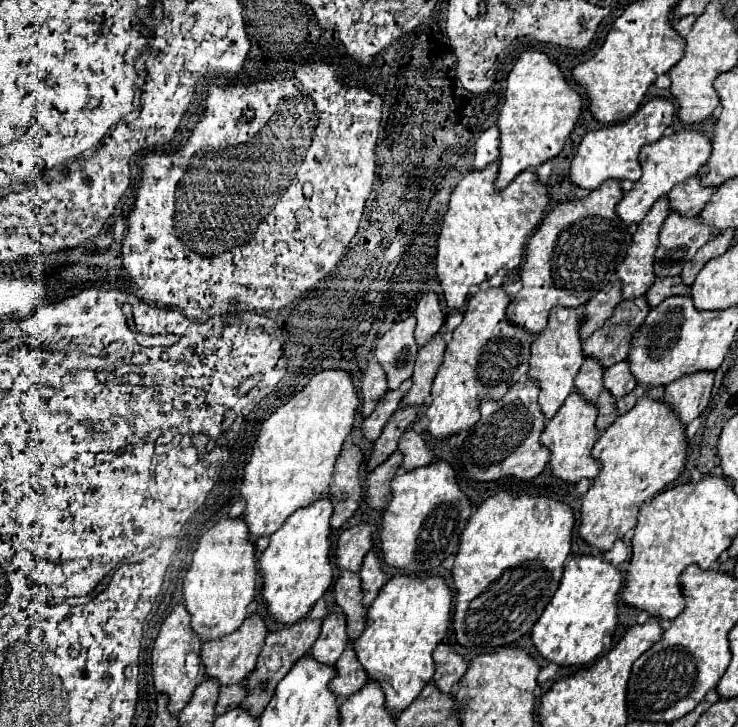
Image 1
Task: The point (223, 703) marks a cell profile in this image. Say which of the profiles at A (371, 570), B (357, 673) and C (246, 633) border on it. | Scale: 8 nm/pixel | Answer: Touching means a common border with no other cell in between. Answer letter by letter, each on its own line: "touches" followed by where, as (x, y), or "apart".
A: apart
B: apart
C: touches (233, 683)

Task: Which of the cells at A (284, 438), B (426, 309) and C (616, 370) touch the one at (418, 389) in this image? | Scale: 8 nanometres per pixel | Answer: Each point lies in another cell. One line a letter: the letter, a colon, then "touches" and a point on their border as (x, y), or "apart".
A: apart
B: touches (430, 338)
C: apart

